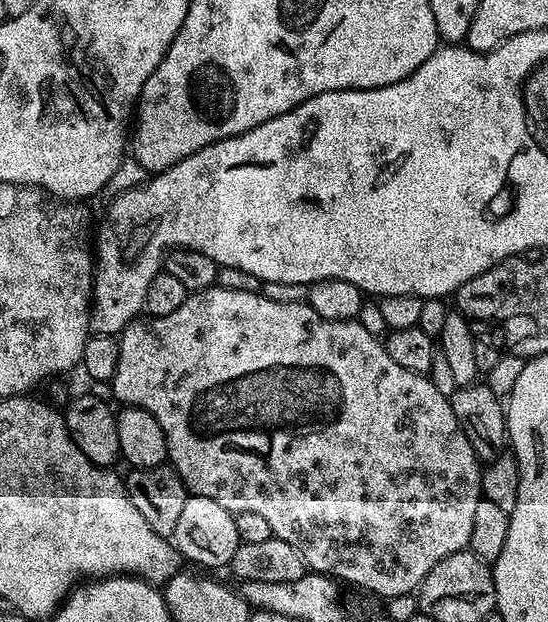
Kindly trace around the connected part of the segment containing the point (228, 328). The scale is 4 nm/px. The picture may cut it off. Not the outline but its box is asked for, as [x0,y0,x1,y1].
[109,285,483,601]

